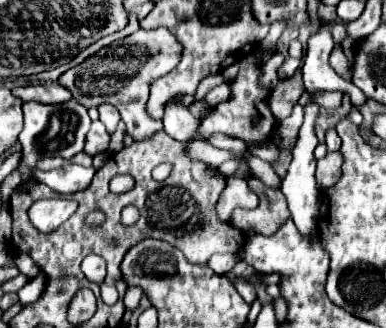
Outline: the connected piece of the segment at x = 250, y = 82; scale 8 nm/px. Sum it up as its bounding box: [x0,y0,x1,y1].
[200,61,274,141]

